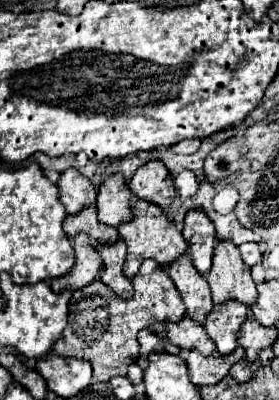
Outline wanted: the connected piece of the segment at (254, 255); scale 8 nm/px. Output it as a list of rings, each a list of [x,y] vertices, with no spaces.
[[[244,243],[244,245],[240,245],[238,249],[240,249],[240,255],[242,255],[242,259],[244,259],[244,263],[246,263],[248,267],[260,263],[262,253],[260,253],[260,249],[258,249],[256,243]]]

